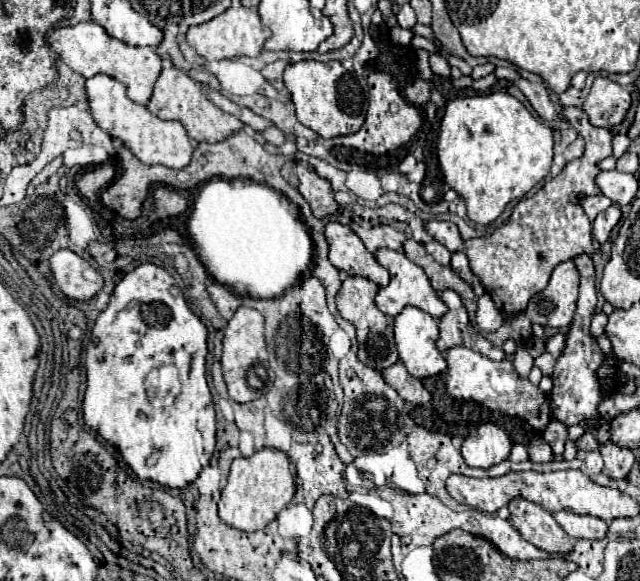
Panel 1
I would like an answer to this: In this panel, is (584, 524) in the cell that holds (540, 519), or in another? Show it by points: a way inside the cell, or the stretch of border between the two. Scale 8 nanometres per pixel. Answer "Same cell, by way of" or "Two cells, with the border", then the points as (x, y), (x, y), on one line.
Two cells, with the border (554, 514), (555, 521), (575, 541)

